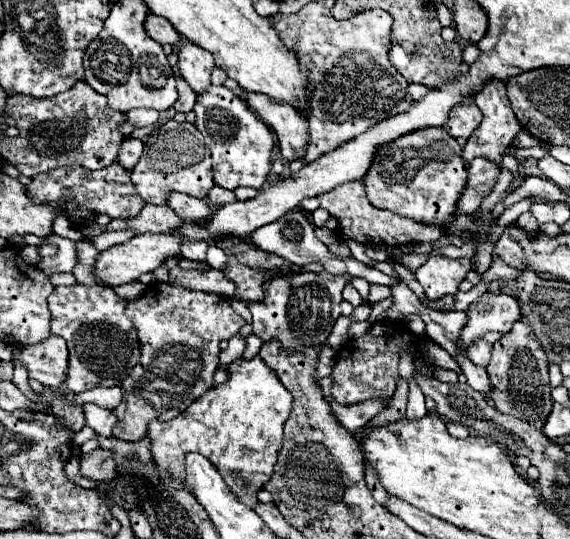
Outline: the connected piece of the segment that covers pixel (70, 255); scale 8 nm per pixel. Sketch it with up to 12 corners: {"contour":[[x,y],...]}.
{"contour":[[57,235],[59,251],[45,257],[37,267],[51,275],[73,271],[77,265],[75,243]]}

